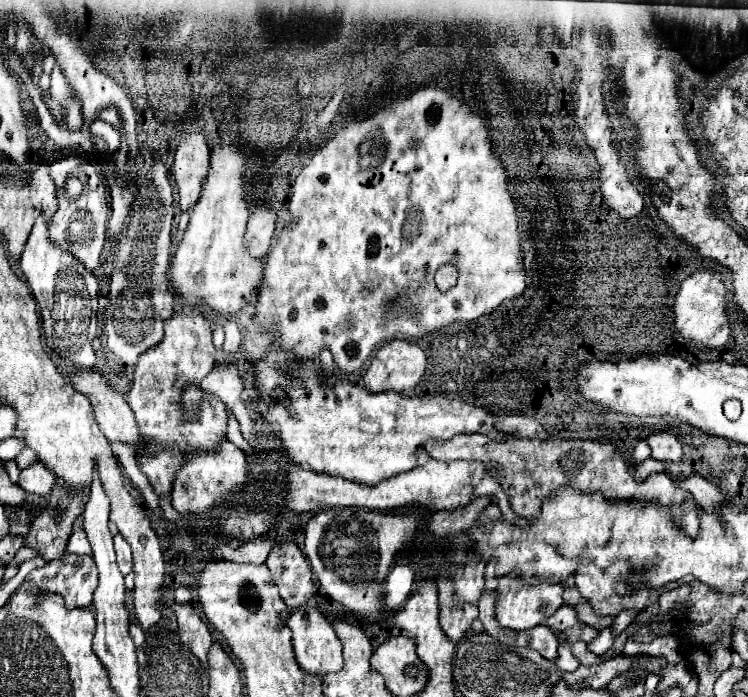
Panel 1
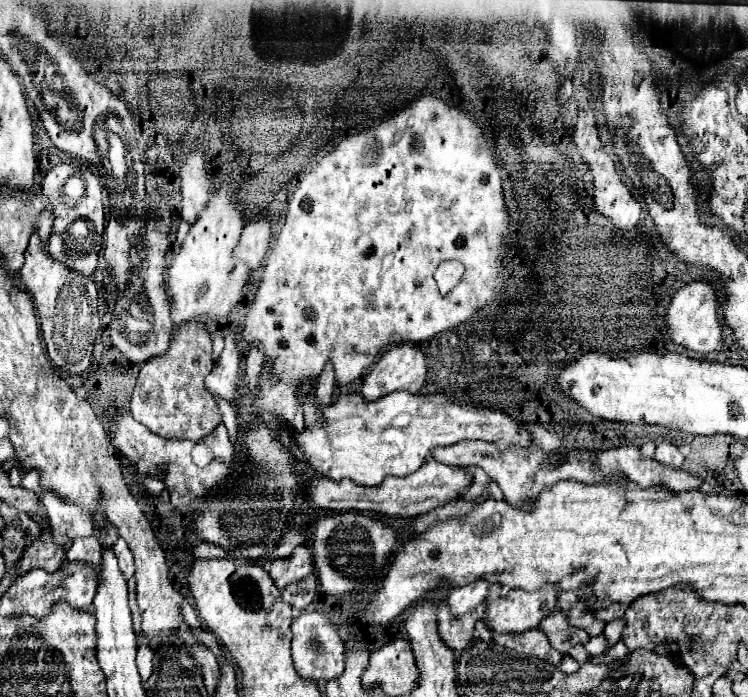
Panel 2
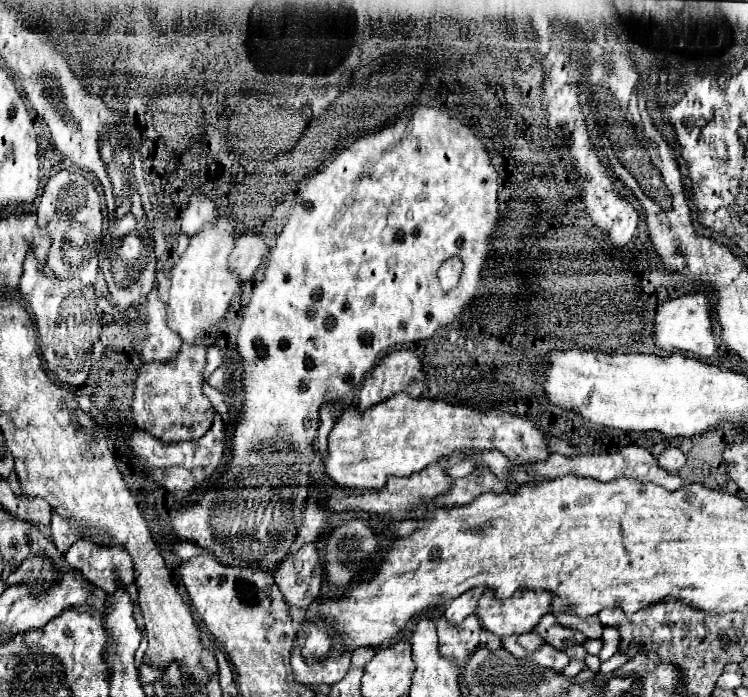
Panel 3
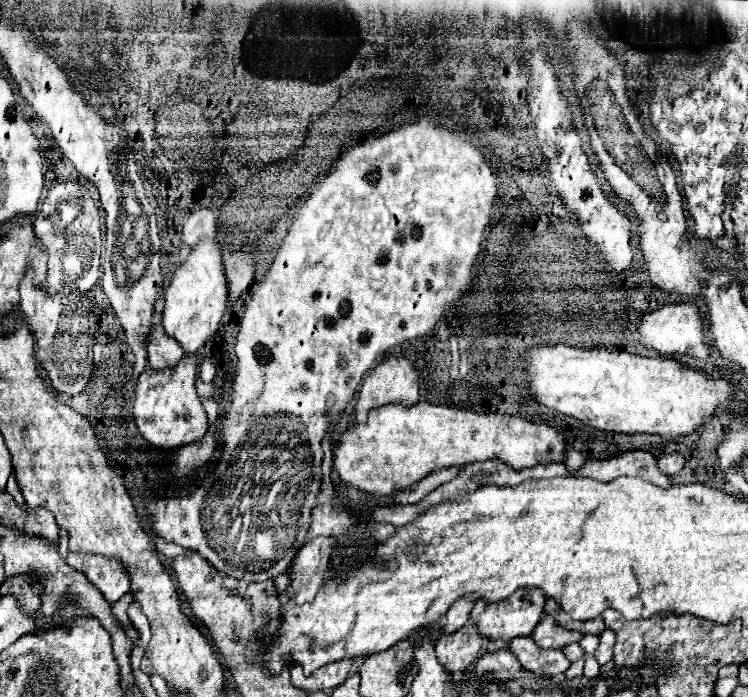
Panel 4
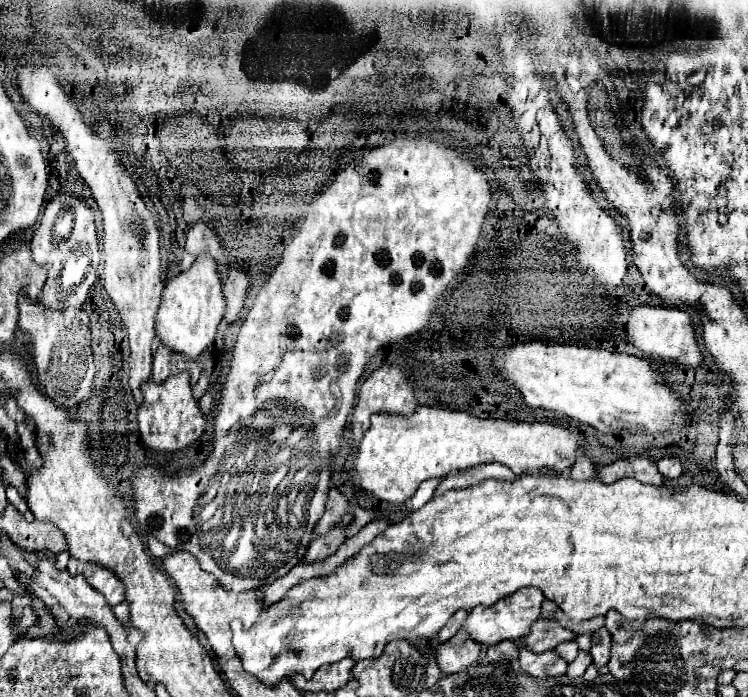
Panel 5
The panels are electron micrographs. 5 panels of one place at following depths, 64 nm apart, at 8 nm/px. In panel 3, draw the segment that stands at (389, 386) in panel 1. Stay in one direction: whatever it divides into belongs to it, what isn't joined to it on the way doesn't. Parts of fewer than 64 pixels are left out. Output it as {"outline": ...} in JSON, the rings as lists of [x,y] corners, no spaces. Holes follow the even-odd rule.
{"outline":[[[394,350],[384,356],[362,382],[362,390],[358,394],[358,410],[388,400],[400,392],[410,398],[418,398],[424,388],[424,376],[420,368],[420,360],[410,350]]]}

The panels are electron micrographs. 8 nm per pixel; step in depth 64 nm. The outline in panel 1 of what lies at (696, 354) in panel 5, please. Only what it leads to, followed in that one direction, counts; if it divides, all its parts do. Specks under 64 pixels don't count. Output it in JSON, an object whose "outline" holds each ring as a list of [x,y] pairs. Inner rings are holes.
{"outline":[[[700,268],[680,284],[678,294],[674,296],[674,328],[686,342],[698,348],[712,350],[722,348],[728,342],[732,330],[726,314],[726,286],[720,272]]]}

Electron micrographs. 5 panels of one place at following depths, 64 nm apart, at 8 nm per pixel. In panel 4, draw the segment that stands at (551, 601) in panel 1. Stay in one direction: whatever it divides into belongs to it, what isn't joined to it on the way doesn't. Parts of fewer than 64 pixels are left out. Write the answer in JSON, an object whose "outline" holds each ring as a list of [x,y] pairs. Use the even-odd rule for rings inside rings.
{"outline":[[[520,588],[512,596],[508,596],[506,600],[500,600],[494,604],[484,604],[482,600],[476,602],[476,606],[470,612],[470,618],[476,624],[480,636],[484,636],[488,640],[498,640],[498,638],[512,640],[516,636],[530,636],[532,634],[532,628],[542,618],[544,602],[546,602],[546,596],[538,588]]]}

